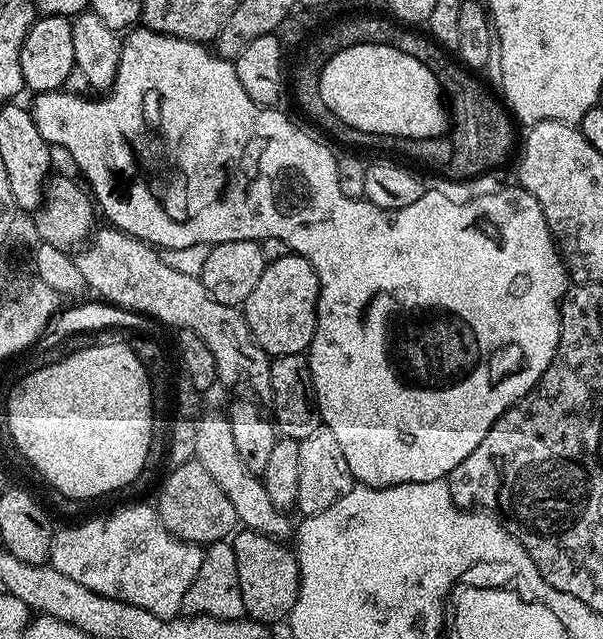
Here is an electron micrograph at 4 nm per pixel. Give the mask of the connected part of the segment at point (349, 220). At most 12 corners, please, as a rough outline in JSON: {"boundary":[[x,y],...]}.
{"boundary":[[145,26],[33,99],[158,250],[318,276],[359,485],[445,480],[548,370],[568,273],[521,186],[393,215]]}

